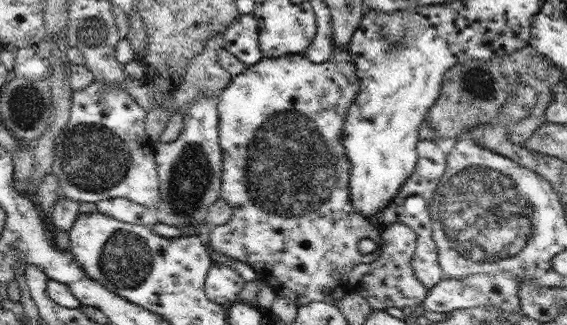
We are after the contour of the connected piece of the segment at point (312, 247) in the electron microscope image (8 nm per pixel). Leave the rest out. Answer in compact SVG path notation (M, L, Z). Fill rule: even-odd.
M348 45L334 51L333 57L326 62L317 64L311 61L307 56L301 54L291 54L279 57L263 56L259 62L250 65L247 71L239 75L232 76L230 84L223 89L216 103L218 109L219 129L218 136L223 153L221 198L227 201L232 208L232 217L228 223L219 227L211 227L211 232L206 235L211 245L216 251L219 251L226 257L243 261L255 269L256 278L266 283L275 294L289 299L298 308L301 305L307 305L311 302L325 302L329 305L336 305L341 301L343 295L353 293L350 274L355 264L368 264L378 257L382 250L384 232L380 227L371 225L368 219L355 210L351 201L351 192L349 189L349 174L351 174L351 163L347 159L345 147L342 143L343 120L347 116L347 108L351 107L351 102L355 101L355 96L359 92L359 77ZM363 239L370 239L377 244L378 249L369 255L363 255L359 251L358 243Z

